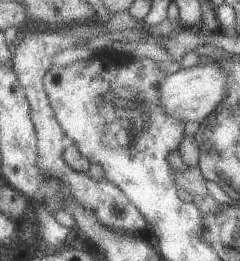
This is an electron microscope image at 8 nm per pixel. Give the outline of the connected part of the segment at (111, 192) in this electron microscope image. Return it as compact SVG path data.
M67 169L62 175L65 183L65 191L69 191L71 199L77 199L87 211L95 213L103 225L119 232L139 233L149 228L147 216L133 203L132 199L109 178L104 177L102 181L97 181L88 173L78 172L77 170Z

